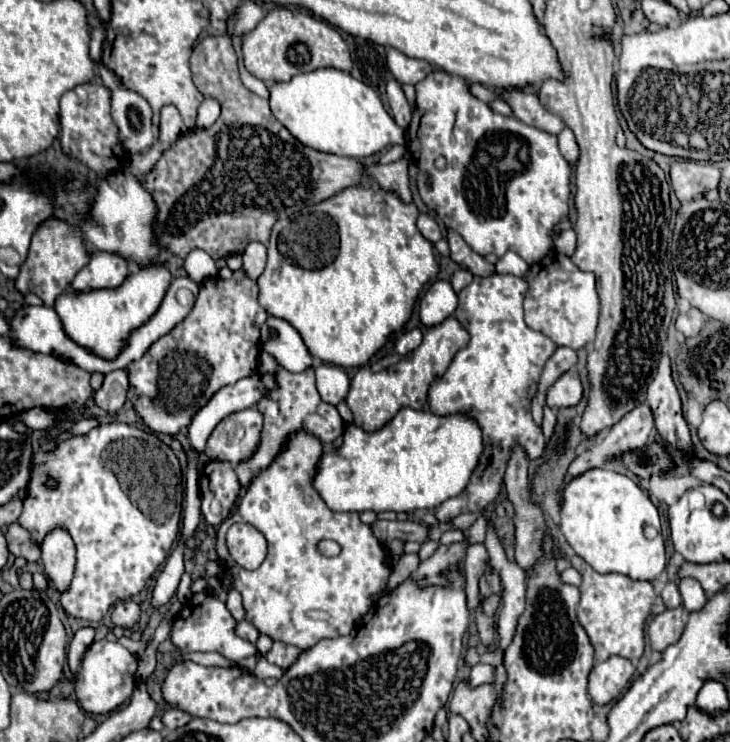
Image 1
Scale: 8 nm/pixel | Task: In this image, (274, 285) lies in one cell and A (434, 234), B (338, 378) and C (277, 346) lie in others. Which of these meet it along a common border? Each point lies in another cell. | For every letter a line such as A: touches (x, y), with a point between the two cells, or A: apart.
A: touches (420, 232)
B: touches (333, 364)
C: touches (297, 332)

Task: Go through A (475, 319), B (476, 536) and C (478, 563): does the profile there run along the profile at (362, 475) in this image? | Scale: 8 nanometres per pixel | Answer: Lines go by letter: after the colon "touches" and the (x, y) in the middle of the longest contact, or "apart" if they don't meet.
A: touches (481, 453)
B: apart
C: apart

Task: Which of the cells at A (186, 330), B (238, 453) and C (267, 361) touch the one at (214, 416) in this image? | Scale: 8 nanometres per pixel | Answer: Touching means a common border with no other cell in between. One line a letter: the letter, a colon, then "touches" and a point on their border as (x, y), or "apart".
A: touches (213, 394)
B: touches (219, 422)
C: touches (265, 373)

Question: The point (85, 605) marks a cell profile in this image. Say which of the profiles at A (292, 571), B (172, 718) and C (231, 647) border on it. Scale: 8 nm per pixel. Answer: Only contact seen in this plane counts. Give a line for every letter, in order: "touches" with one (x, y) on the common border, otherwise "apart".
A: apart
B: apart
C: apart

